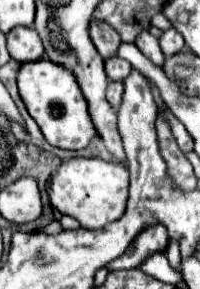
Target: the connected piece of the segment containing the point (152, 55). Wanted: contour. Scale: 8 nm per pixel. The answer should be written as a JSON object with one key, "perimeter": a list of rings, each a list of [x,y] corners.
{"perimeter":[[[142,33],[138,39],[136,39],[136,47],[154,63],[154,65],[164,65],[166,61],[166,55],[162,53],[160,45],[158,45],[158,39],[152,37],[150,33]]]}

